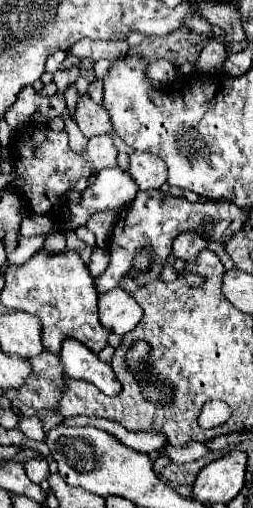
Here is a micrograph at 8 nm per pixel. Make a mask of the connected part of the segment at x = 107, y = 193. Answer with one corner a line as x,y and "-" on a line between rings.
119,167
111,169
101,169
95,177
95,183
89,185
83,193
78,203
67,203
67,214
60,222
63,225
75,230
85,226
91,215
101,213
101,211
111,211
111,209
125,209
129,201
137,195
137,185
135,181
127,175
127,171
121,171

